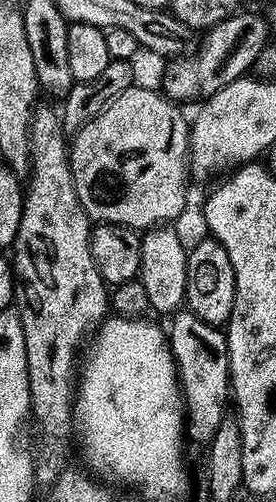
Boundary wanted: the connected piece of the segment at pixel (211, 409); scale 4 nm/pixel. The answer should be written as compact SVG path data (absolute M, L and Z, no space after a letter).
M179 311L169 318L168 340L174 366L178 368L178 388L184 406L184 429L194 441L208 443L228 413L230 391L230 360L226 350L225 332L217 325L204 323L195 313Z

